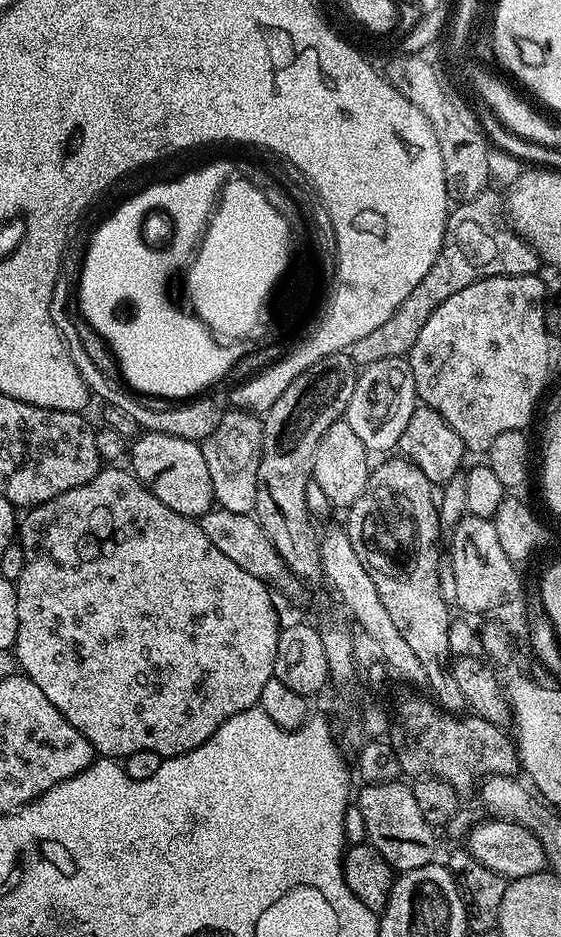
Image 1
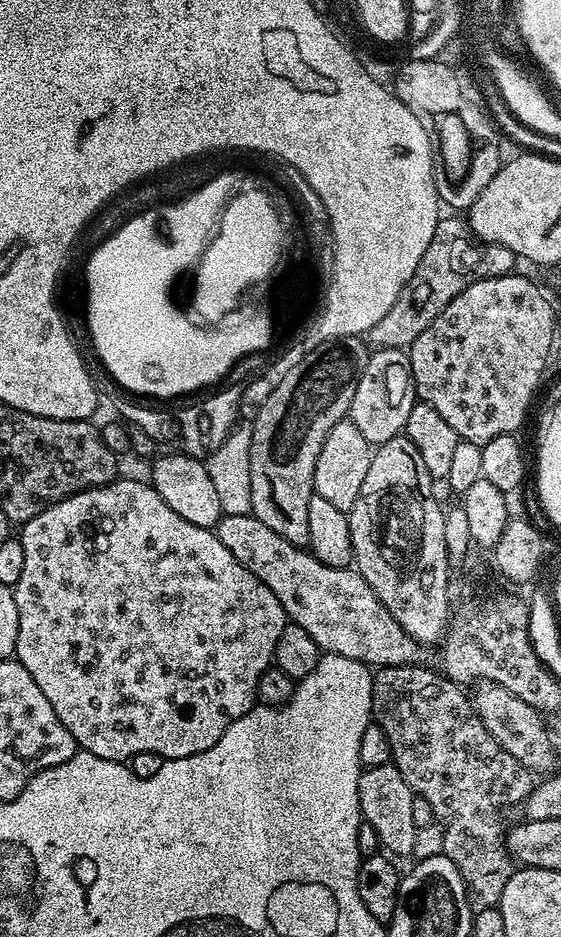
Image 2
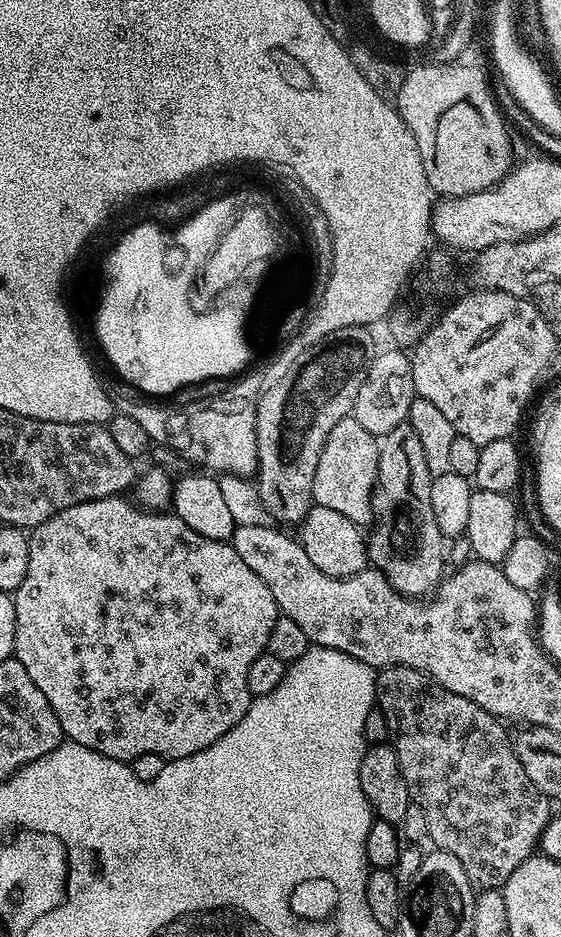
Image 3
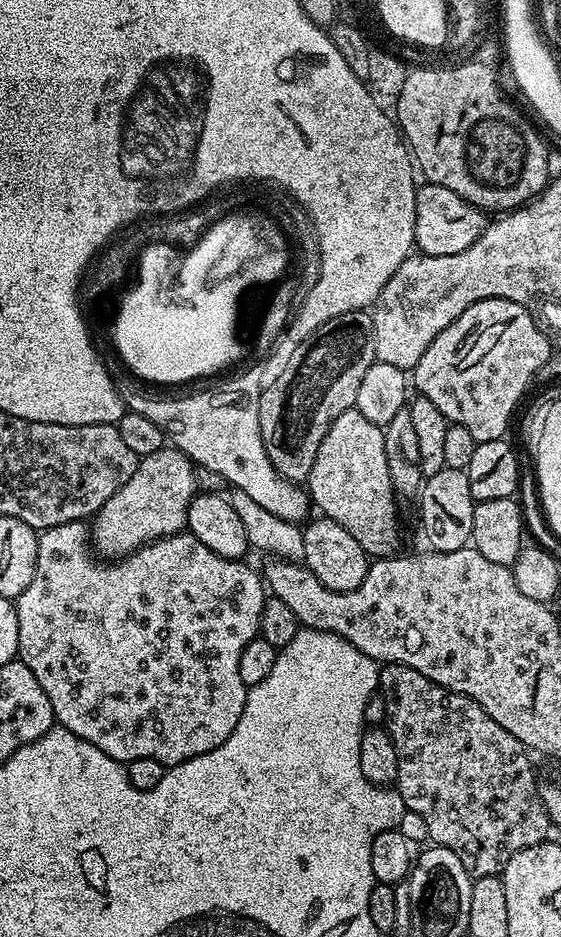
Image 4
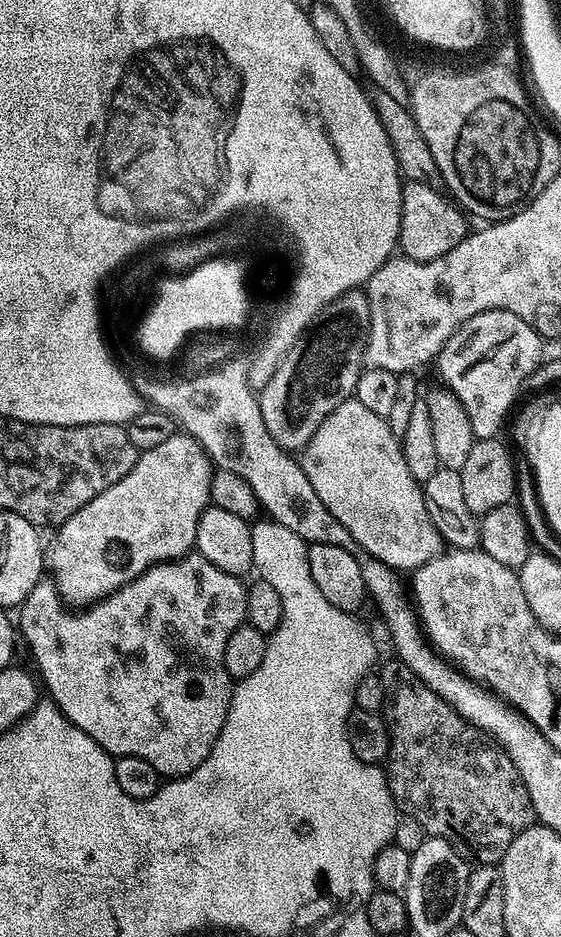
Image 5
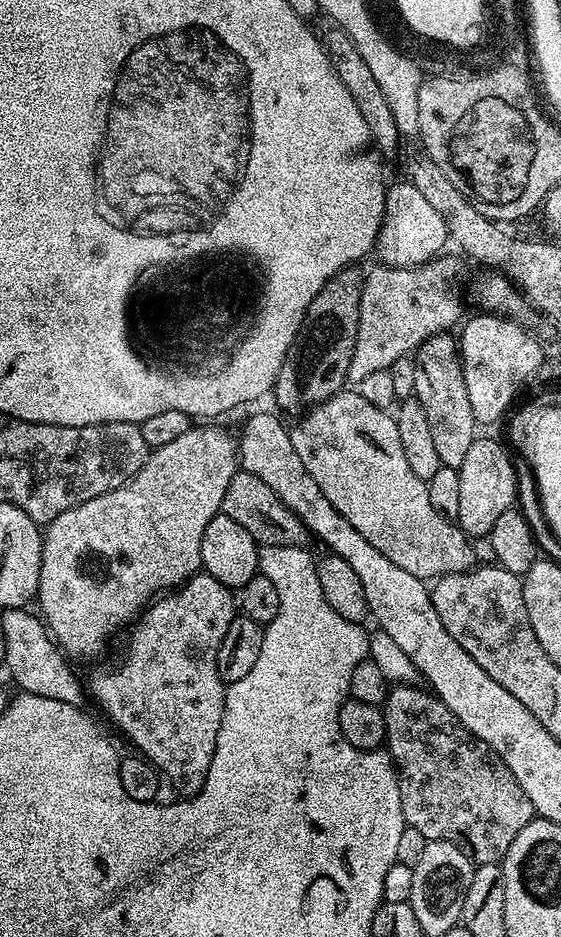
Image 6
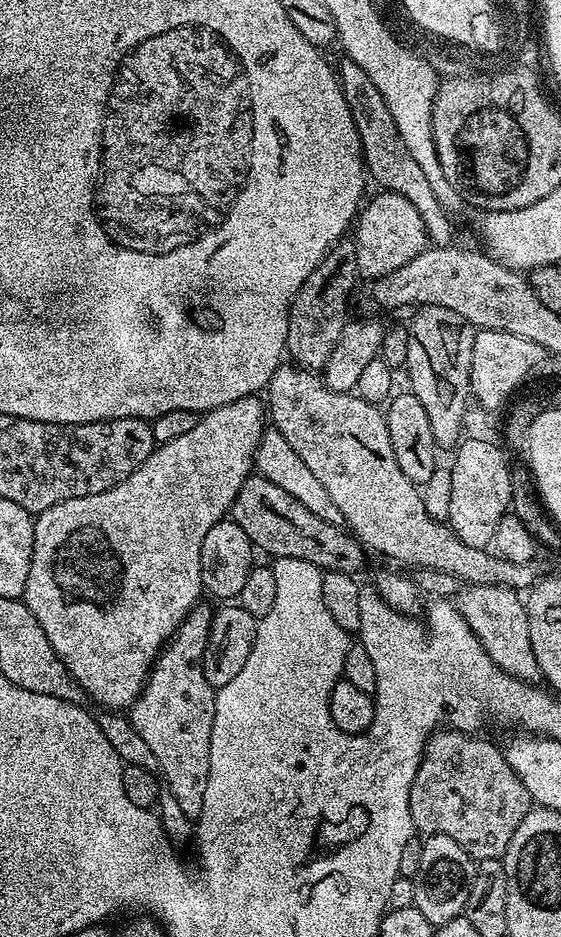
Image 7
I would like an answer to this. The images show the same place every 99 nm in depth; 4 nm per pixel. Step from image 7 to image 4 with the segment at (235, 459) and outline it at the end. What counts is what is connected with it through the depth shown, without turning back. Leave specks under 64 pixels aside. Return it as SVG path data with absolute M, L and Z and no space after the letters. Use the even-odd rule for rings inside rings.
M165 446L154 454L143 457L136 465L136 472L98 509L90 520L90 544L101 557L123 558L132 555L137 548L185 531L188 507L197 495L193 463L179 448Z

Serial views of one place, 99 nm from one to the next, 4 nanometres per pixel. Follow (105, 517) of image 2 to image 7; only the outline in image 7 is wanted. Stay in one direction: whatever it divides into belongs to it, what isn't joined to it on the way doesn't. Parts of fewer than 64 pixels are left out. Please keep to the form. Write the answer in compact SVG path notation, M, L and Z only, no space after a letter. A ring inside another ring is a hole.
M197 602L188 611L184 623L177 626L176 633L156 657L152 671L148 673L148 681L130 709L132 726L155 755L159 775L162 780L164 775L164 780L168 783L168 792L172 795L177 810L182 815L189 816L189 821L192 822L199 820L202 814L202 802L206 802L206 782L210 782L210 730L214 726L216 709L216 689L210 682L206 682L204 673L204 655L214 608L213 605L204 603Z

